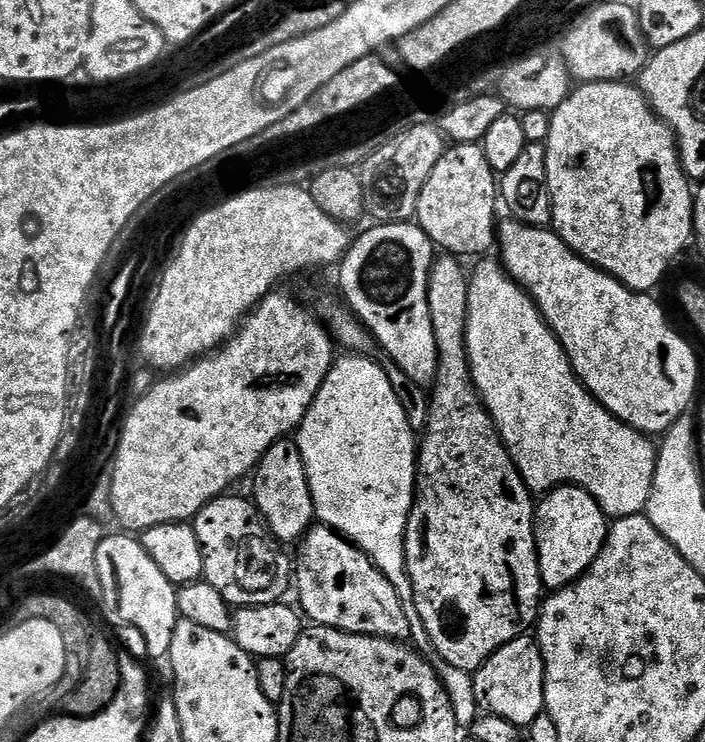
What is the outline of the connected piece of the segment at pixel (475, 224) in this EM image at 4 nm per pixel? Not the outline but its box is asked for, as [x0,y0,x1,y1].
[414,143,498,258]

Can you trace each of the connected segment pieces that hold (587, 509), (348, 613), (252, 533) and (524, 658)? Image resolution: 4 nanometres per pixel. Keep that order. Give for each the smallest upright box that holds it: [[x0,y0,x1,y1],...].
[[532,484,606,590],[296,523,409,642],[191,494,280,606],[472,634,544,726]]

